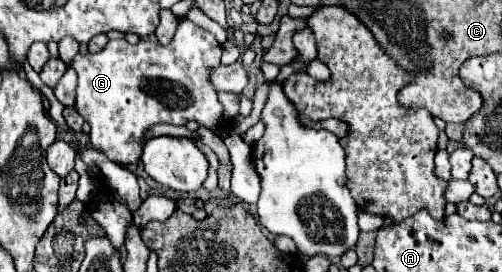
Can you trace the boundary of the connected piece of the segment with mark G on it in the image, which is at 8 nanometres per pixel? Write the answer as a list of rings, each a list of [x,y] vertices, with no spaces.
[[[187,17],[181,19],[179,31],[173,41],[163,47],[149,39],[141,39],[137,45],[127,43],[125,39],[111,39],[101,53],[77,55],[71,61],[71,67],[79,75],[77,85],[77,103],[75,109],[91,125],[89,141],[97,151],[103,151],[111,161],[117,163],[137,163],[143,149],[143,133],[147,127],[157,123],[185,125],[187,121],[197,121],[209,129],[229,129],[231,119],[225,117],[223,105],[217,99],[217,91],[211,85],[211,71],[219,65],[221,43],[209,31],[197,27]]]

